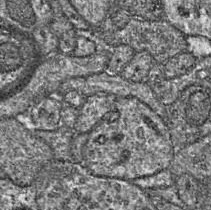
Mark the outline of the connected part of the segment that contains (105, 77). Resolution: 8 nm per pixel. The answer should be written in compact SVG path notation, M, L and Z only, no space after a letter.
M103 71L86 77L69 78L61 83L58 93L64 94L69 90L77 91L84 97L94 94L108 94L114 98L135 97L166 120L167 107L157 99L146 81L131 82L120 74L111 75Z

